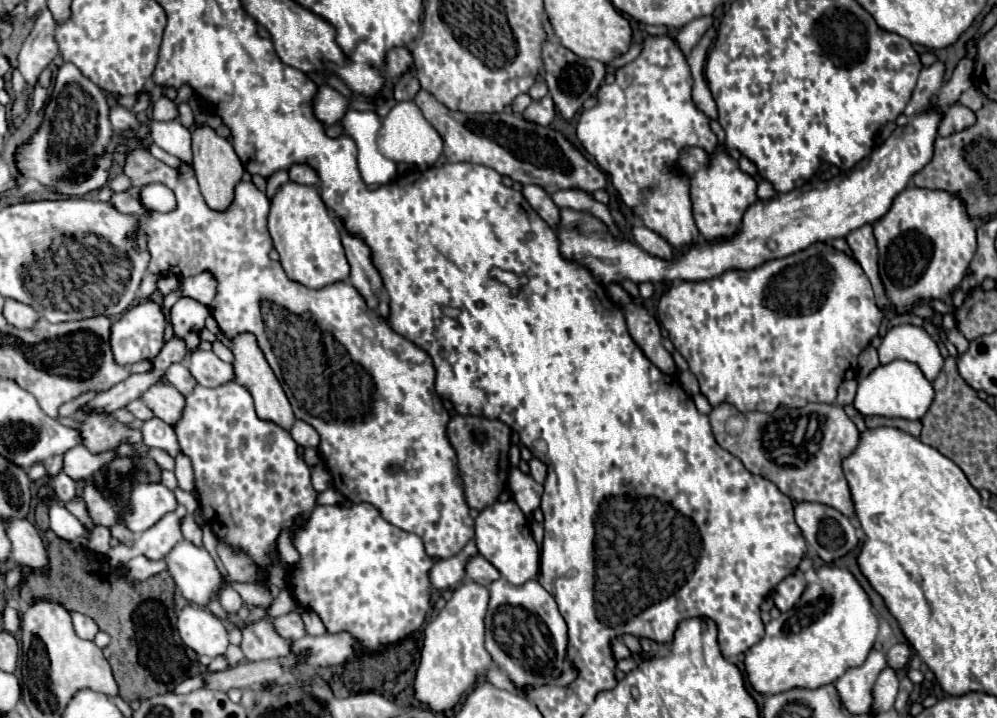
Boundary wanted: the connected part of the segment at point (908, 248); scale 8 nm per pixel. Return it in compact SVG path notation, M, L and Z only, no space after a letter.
M910 184L902 190L884 218L874 224L880 252L880 276L898 312L928 298L946 298L962 282L976 250L976 224L958 194Z

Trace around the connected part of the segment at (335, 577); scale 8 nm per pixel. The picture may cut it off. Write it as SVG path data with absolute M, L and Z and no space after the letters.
M362 502L350 508L316 506L304 528L292 538L292 544L302 558L290 576L294 596L302 608L310 608L322 618L330 634L346 630L358 640L358 648L374 650L378 646L394 644L421 628L430 606L428 570L432 560L426 556L422 540L416 534L388 524L372 504Z

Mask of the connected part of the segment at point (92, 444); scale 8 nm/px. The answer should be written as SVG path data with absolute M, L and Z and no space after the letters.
M82 410L76 412L76 418L80 420L80 434L84 440L84 446L90 452L102 452L106 448L114 448L120 440L128 438L138 446L136 456L144 456L146 446L142 444L140 430L130 430L120 422L114 422L110 416L100 414L84 414Z

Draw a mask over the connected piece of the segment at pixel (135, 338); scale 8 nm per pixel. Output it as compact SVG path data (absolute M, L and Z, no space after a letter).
M142 302L134 308L130 308L120 320L116 320L112 324L112 336L110 336L110 346L114 352L114 360L122 366L130 366L134 362L140 360L150 360L158 356L158 350L162 350L164 346L164 326L166 326L166 318L164 312L158 304L154 302Z

